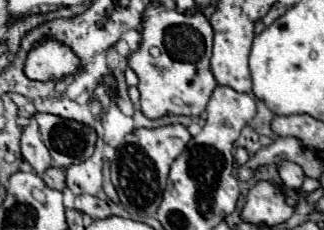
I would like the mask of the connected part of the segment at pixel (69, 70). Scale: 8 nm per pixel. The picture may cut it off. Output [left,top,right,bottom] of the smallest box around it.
[23,37,81,81]

